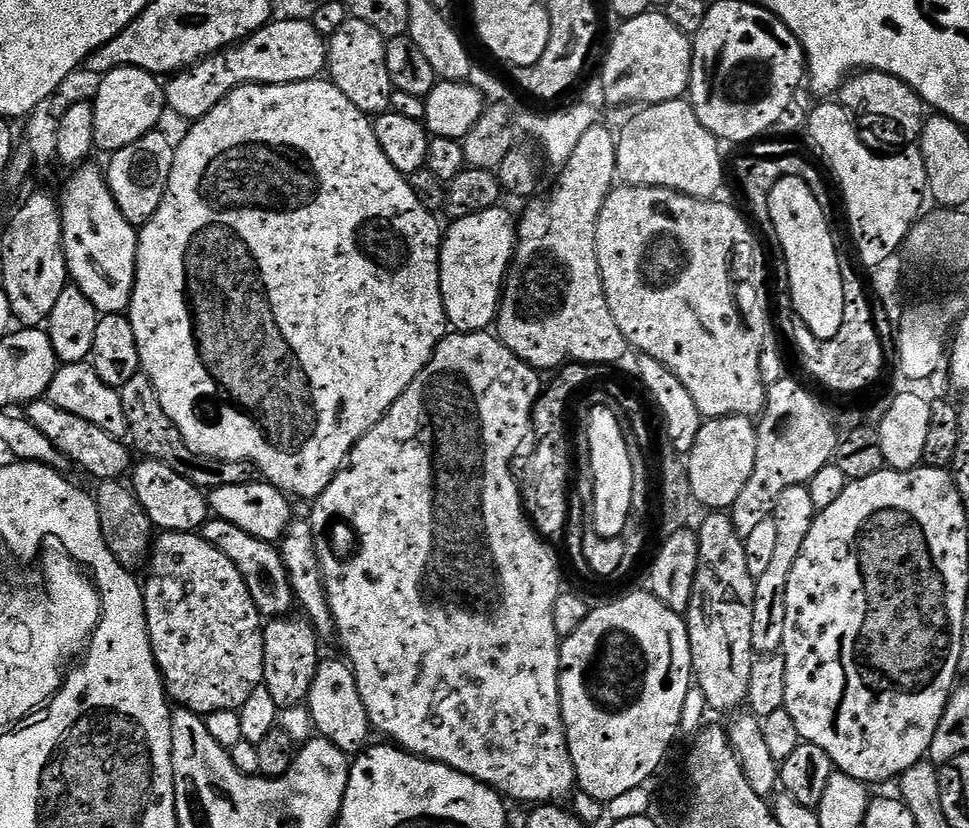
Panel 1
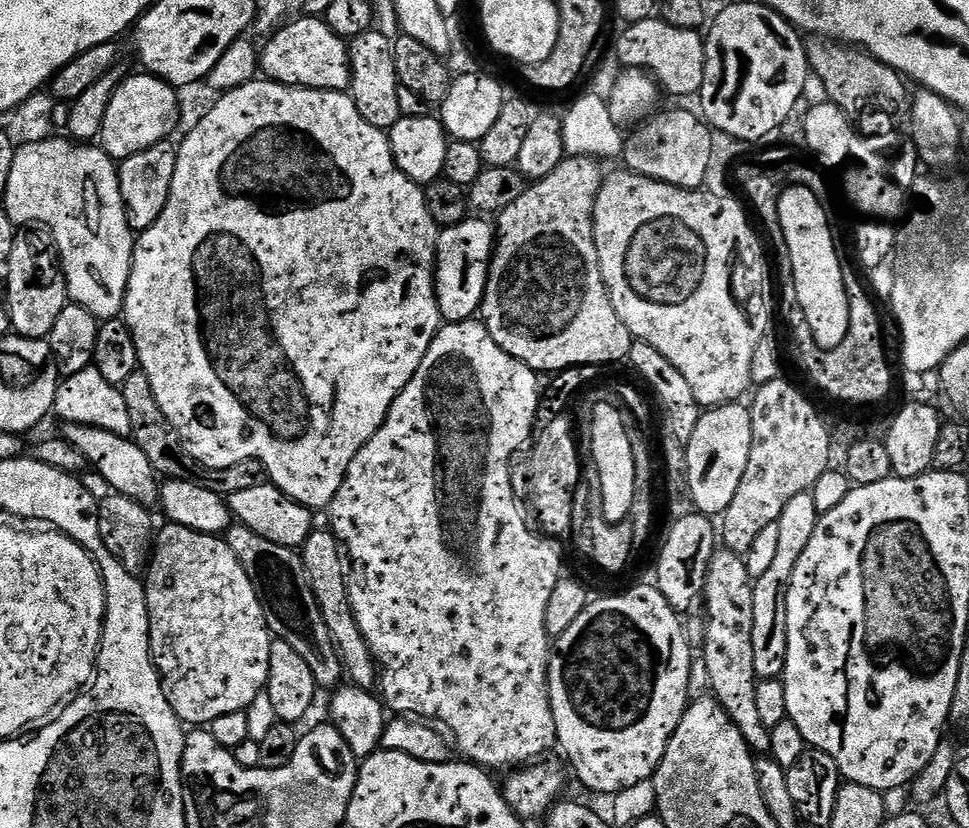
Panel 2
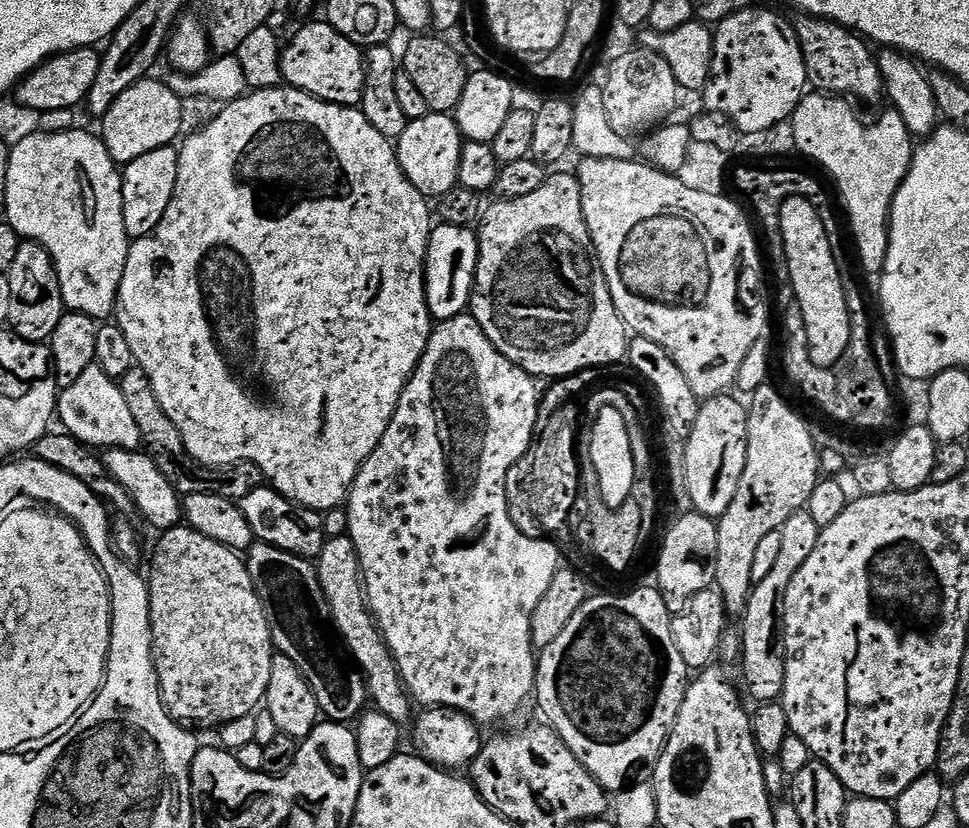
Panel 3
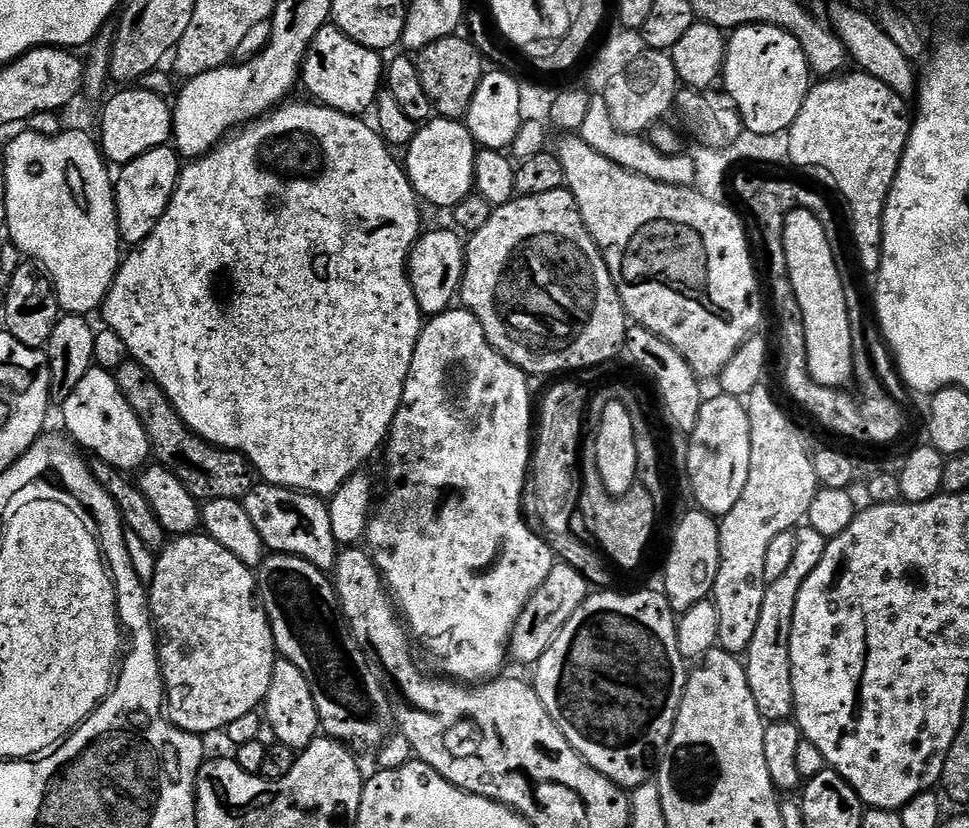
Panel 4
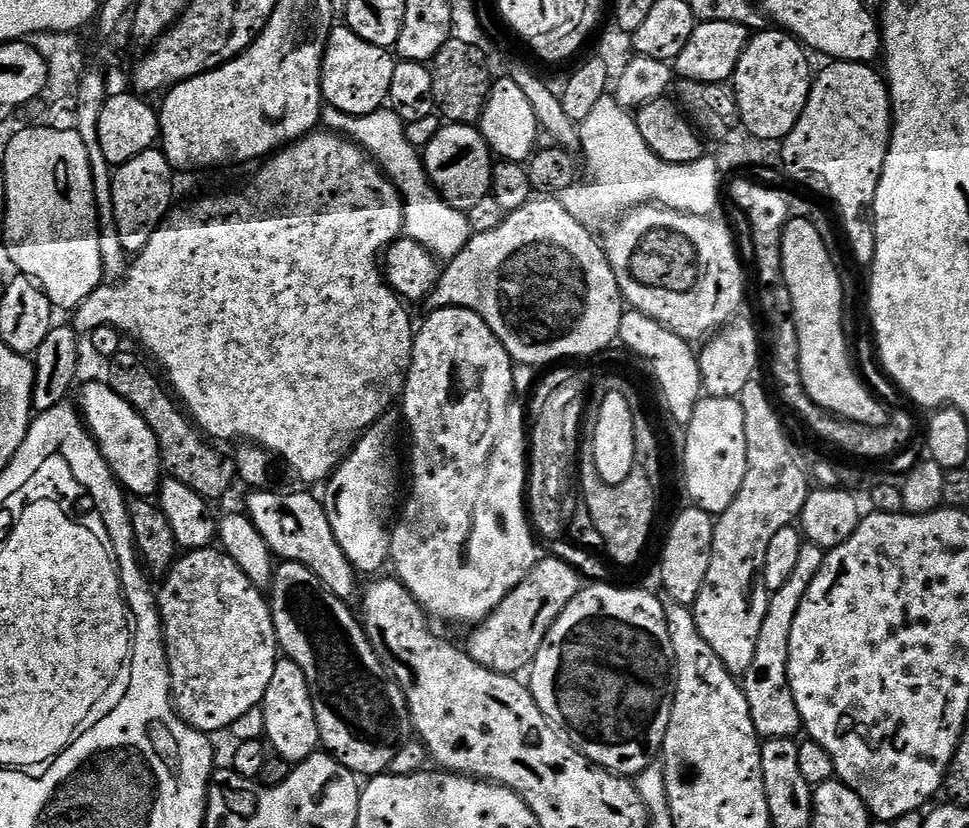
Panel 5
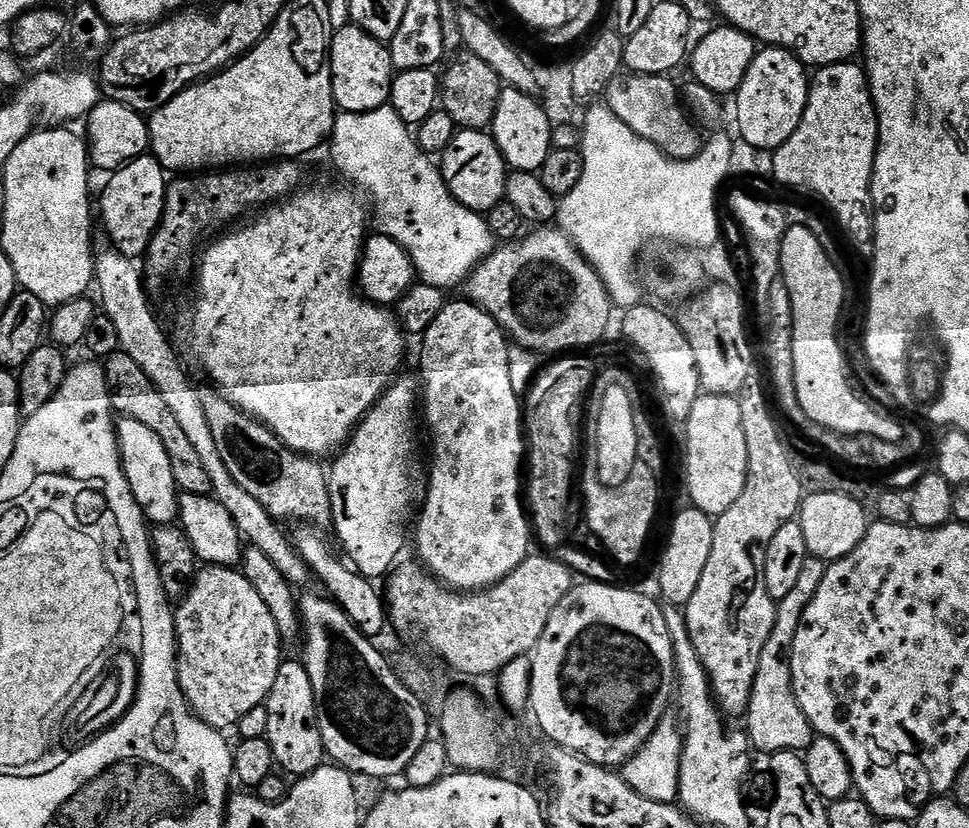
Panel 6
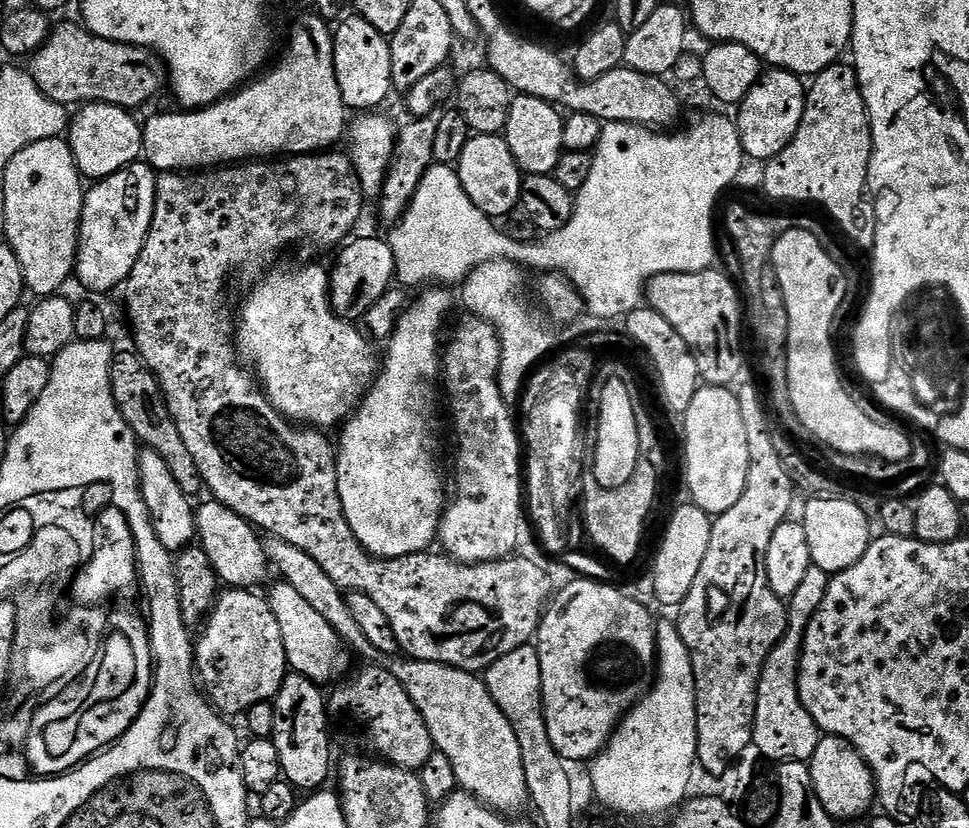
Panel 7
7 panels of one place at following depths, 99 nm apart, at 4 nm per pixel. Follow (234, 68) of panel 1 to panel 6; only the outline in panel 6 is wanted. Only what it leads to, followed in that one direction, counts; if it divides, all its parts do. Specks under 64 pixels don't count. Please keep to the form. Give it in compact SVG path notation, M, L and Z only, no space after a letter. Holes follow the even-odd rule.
M355 26L337 27L332 37L332 89L336 106L340 112L369 112L385 107L392 95L392 54L387 43L370 38L363 30Z

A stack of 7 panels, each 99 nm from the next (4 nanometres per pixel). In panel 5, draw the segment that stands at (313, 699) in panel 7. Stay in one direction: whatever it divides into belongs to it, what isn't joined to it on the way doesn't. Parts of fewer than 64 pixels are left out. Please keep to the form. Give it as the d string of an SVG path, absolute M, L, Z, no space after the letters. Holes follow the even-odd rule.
M287 658L277 659L274 675L270 678L270 686L266 686L263 710L265 714L264 736L279 759L293 766L306 758L317 755L321 747L318 718L314 714L314 702L310 698L310 686L306 682L306 674L298 670L294 661Z

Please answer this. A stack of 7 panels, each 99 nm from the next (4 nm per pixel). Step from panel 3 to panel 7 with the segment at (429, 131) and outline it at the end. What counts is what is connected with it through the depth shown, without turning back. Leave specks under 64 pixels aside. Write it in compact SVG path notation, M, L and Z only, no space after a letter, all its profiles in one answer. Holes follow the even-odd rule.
M473 135L466 142L466 150L462 150L462 158L454 166L460 176L462 190L470 194L470 202L482 210L482 214L493 218L505 218L518 208L520 191L524 185L520 168L514 162L514 154L510 154L510 146L503 135Z

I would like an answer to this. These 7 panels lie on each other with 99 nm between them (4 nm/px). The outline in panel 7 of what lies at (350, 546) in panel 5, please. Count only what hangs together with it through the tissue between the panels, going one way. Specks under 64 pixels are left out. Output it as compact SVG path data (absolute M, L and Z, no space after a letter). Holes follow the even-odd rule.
M432 286L421 291L420 297L413 299L408 307L404 309L399 320L396 322L396 329L392 331L387 341L388 357L383 357L382 367L372 382L368 393L360 401L354 415L343 425L344 433L338 440L338 451L336 454L336 473L338 474L338 494L342 502L342 510L346 514L346 522L350 530L354 530L356 540L371 556L386 560L399 560L401 556L417 556L420 552L429 551L437 543L440 531L440 519L444 517L446 507L446 496L444 500L444 480L440 477L440 420L436 417L436 388L438 392L438 381L442 376L442 340L440 344L440 331L448 320L448 311L452 308L452 296L447 287Z

